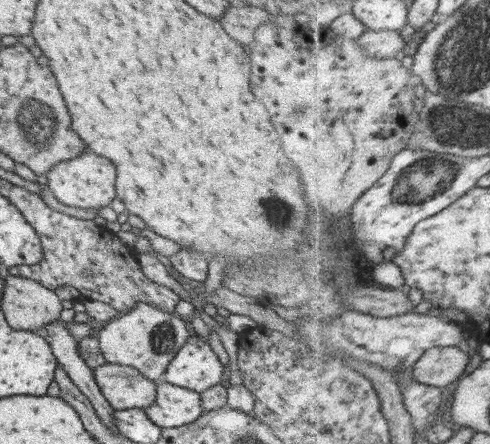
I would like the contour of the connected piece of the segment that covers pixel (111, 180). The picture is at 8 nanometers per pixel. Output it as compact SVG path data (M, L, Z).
M83 153L74 159L67 159L53 165L45 174L46 185L52 195L62 204L80 209L106 207L115 196L115 171L108 159L92 153Z

